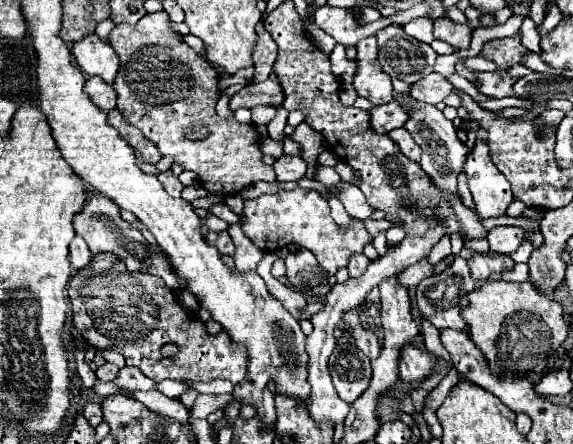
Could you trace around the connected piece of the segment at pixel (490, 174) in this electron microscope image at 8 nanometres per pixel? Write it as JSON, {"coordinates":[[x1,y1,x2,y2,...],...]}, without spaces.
{"coordinates":[[485,142,475,144,473,152,467,156,465,172,477,214,481,218,505,216,507,206,513,202,511,184,491,162,489,146]]}

